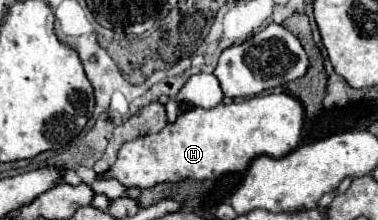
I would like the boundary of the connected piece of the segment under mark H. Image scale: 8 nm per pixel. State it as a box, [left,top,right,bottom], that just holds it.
[100,94,304,188]

